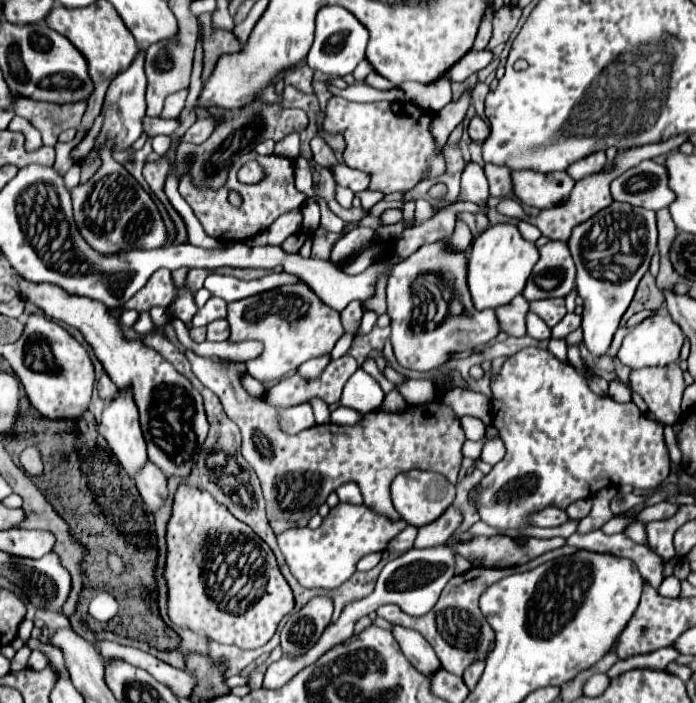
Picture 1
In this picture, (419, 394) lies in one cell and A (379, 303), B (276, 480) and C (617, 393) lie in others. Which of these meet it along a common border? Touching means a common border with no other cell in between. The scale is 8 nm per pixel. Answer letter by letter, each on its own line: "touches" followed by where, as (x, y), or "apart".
A: apart
B: touches (422, 404)
C: apart

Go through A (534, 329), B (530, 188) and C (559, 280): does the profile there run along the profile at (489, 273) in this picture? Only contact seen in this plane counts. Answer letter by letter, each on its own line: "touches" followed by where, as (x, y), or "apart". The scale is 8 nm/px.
A: apart
B: apart
C: touches (531, 271)

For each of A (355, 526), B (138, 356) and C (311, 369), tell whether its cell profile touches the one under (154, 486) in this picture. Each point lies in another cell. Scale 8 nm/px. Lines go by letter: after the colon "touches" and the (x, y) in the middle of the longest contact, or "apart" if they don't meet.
A: apart
B: touches (159, 468)
C: apart

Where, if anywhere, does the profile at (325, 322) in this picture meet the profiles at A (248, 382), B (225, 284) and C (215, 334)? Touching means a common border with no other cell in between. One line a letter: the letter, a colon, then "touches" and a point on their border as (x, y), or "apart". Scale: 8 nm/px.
A: touches (253, 377)
B: touches (262, 292)
C: touches (229, 328)

